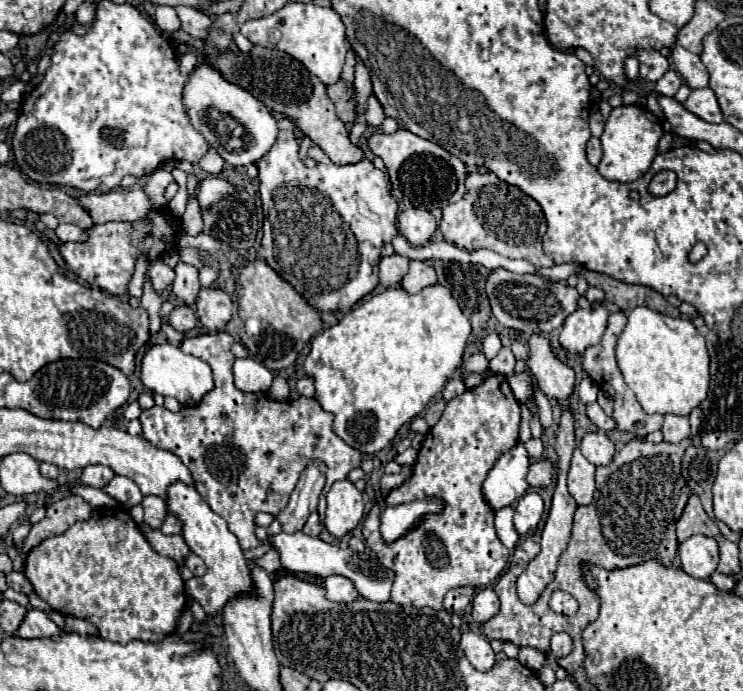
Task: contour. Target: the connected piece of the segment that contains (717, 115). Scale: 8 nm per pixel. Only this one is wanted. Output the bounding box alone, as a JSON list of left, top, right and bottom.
[683,87,723,123]

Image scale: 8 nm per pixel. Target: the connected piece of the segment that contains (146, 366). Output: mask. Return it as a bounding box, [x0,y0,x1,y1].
[141,343,215,407]

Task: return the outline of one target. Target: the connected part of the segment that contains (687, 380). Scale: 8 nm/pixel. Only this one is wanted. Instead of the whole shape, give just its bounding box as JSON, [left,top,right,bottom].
[617,307,709,415]

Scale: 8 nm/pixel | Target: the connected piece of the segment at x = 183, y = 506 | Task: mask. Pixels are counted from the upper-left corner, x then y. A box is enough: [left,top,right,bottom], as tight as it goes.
[169,483,255,617]

